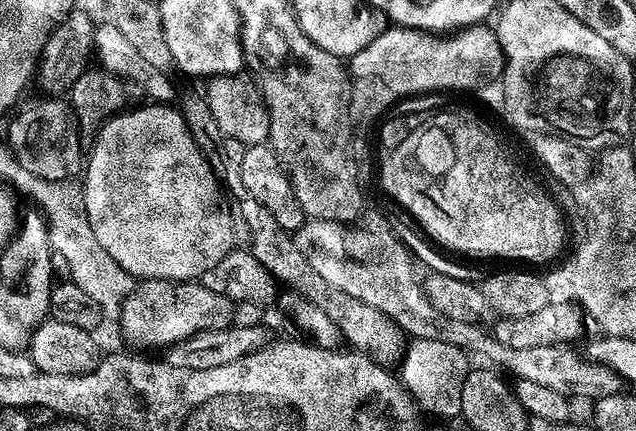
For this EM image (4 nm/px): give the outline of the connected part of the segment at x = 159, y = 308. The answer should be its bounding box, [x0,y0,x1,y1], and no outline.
[118,279,233,353]

